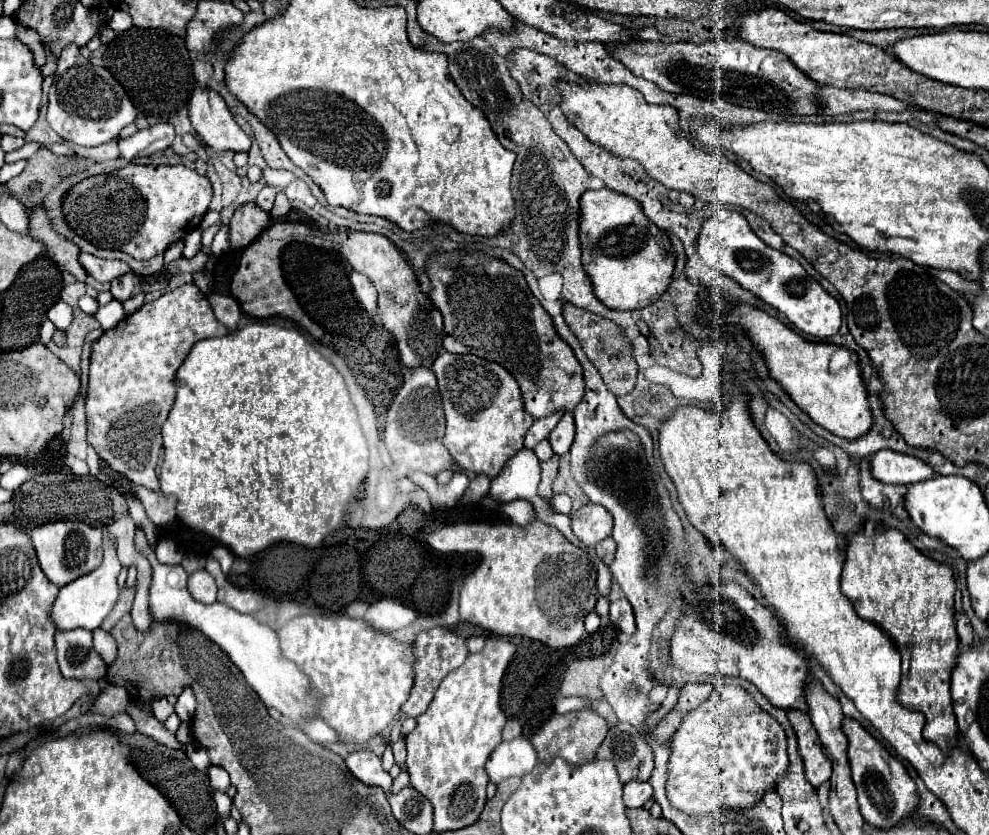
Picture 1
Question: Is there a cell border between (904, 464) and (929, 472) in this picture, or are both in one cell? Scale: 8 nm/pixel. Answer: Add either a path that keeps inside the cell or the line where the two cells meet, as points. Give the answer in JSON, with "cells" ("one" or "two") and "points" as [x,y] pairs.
{"cells":"one","points":[[918,469]]}

